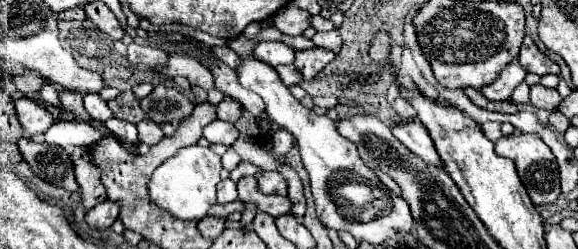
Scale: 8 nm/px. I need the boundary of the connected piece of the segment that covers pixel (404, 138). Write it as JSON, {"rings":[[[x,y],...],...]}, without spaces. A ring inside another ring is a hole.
{"rings":[[[418,120],[408,122],[408,124],[400,124],[400,126],[392,128],[392,132],[408,150],[412,150],[412,154],[416,154],[418,158],[422,158],[424,162],[428,162],[432,166],[442,168],[440,156],[436,154],[436,146],[434,146],[428,130]]]}

